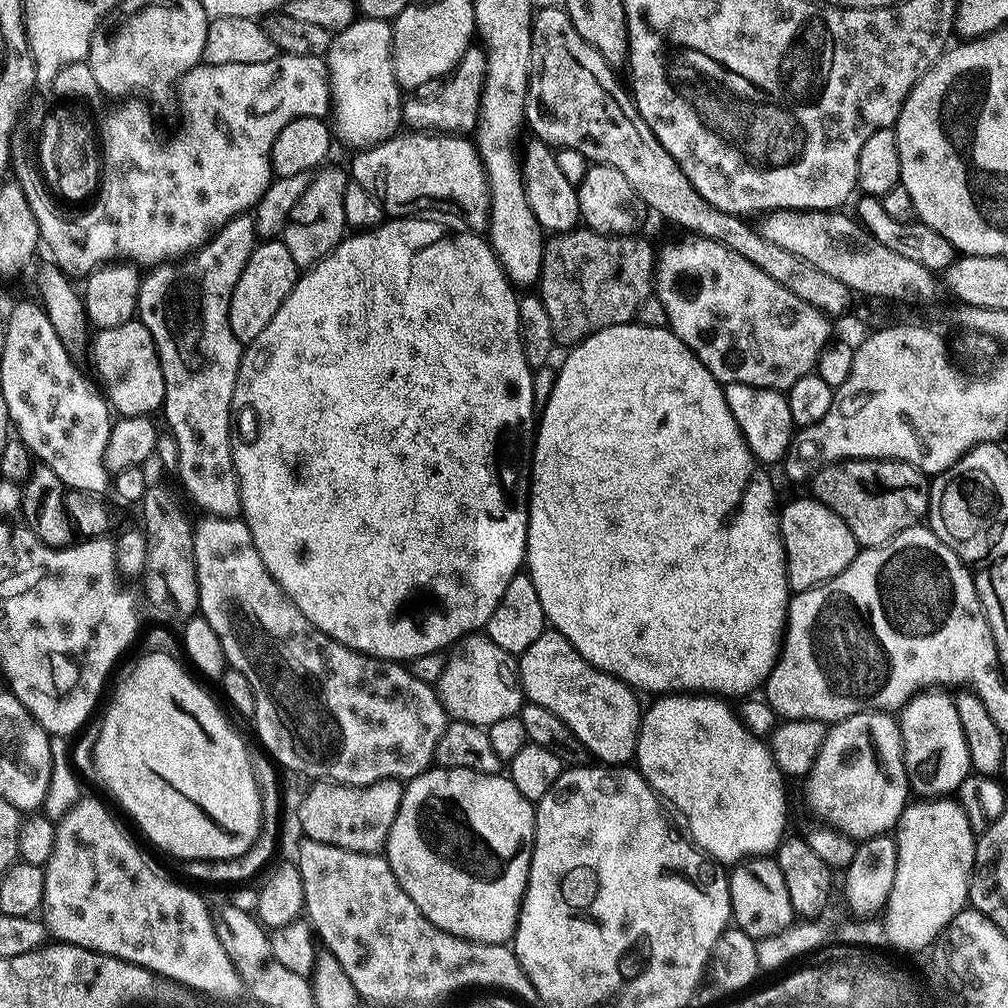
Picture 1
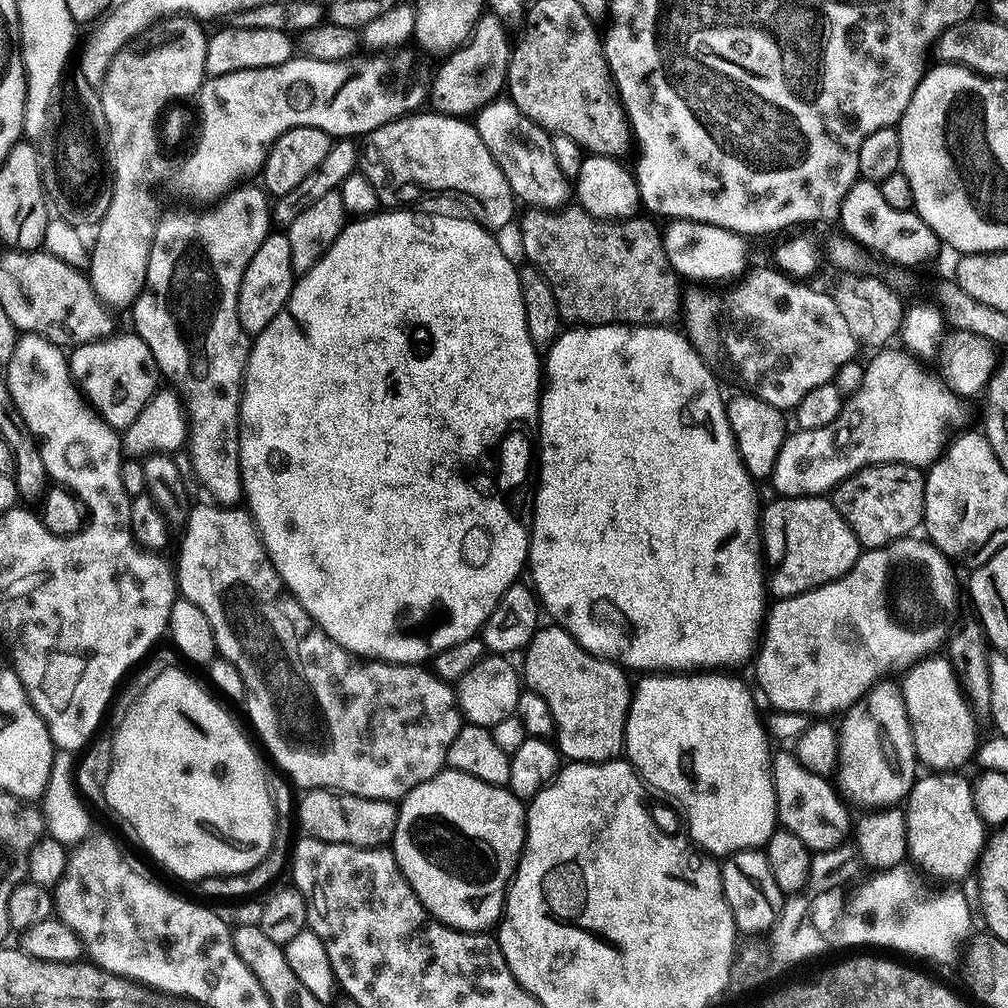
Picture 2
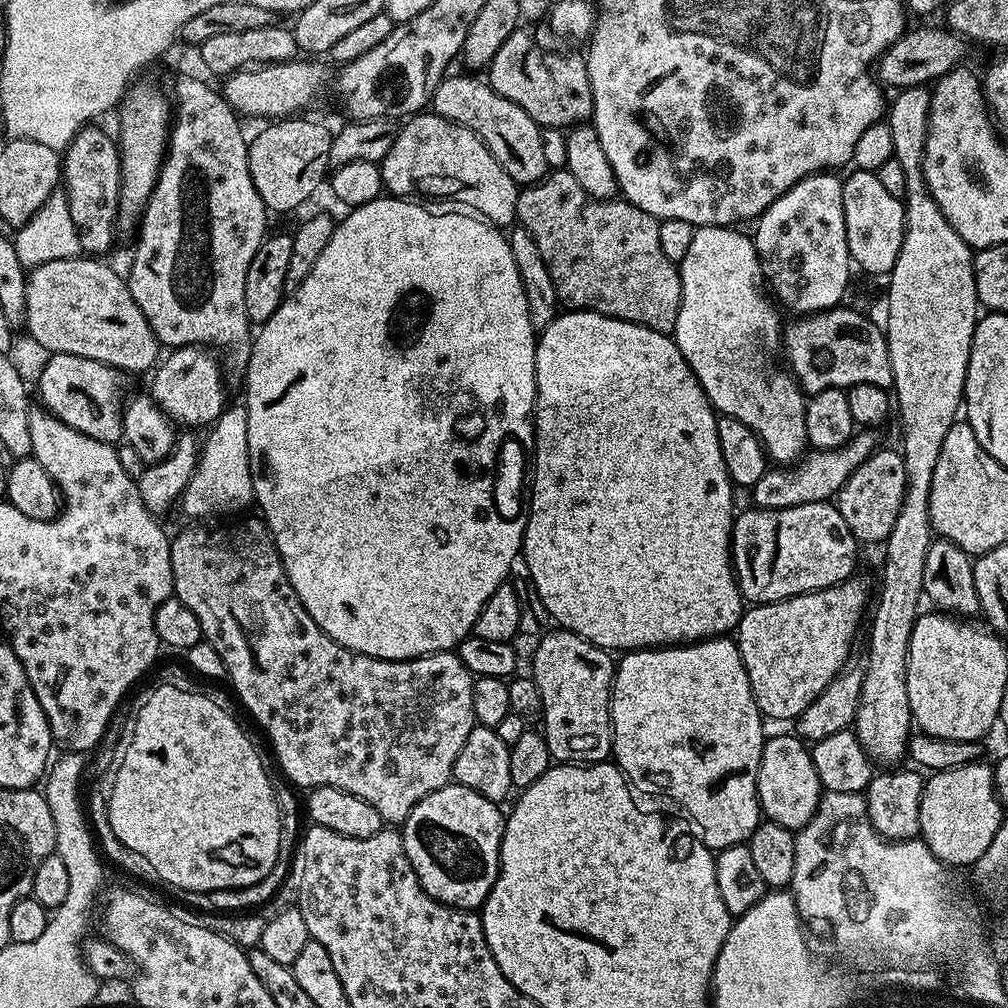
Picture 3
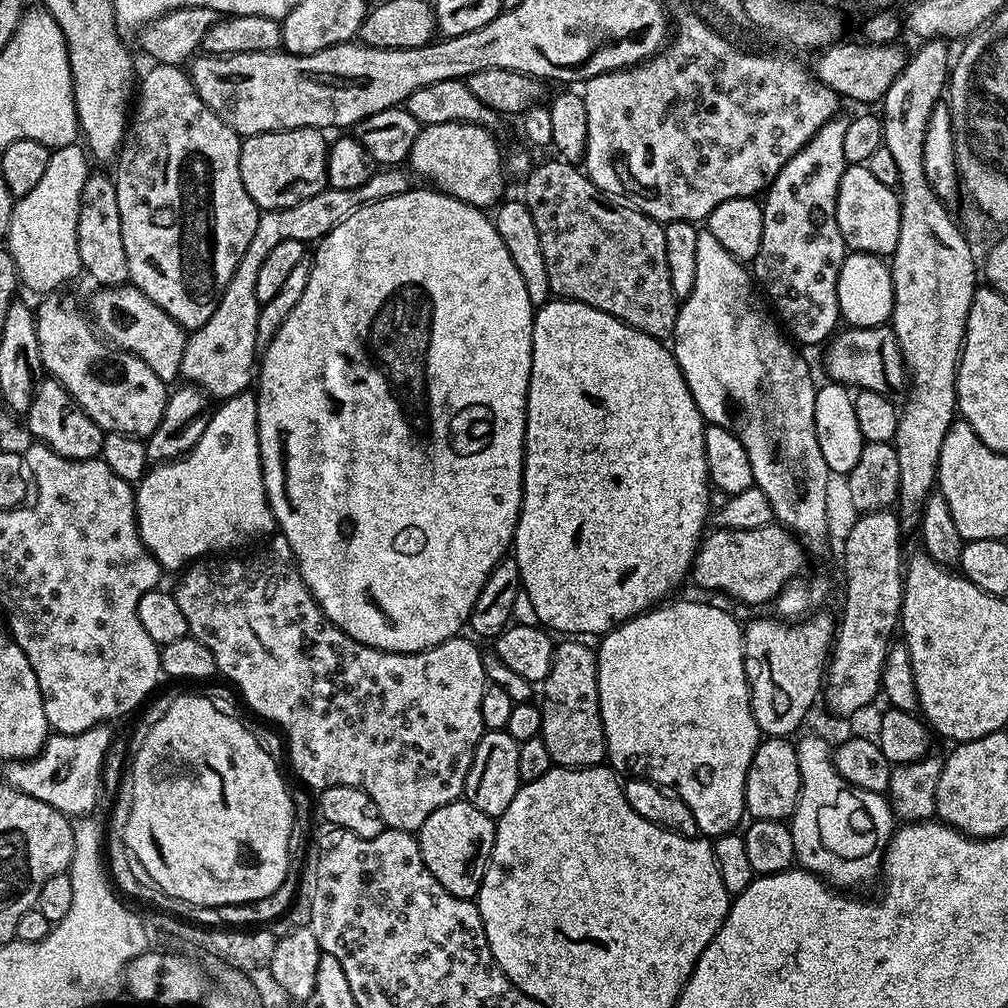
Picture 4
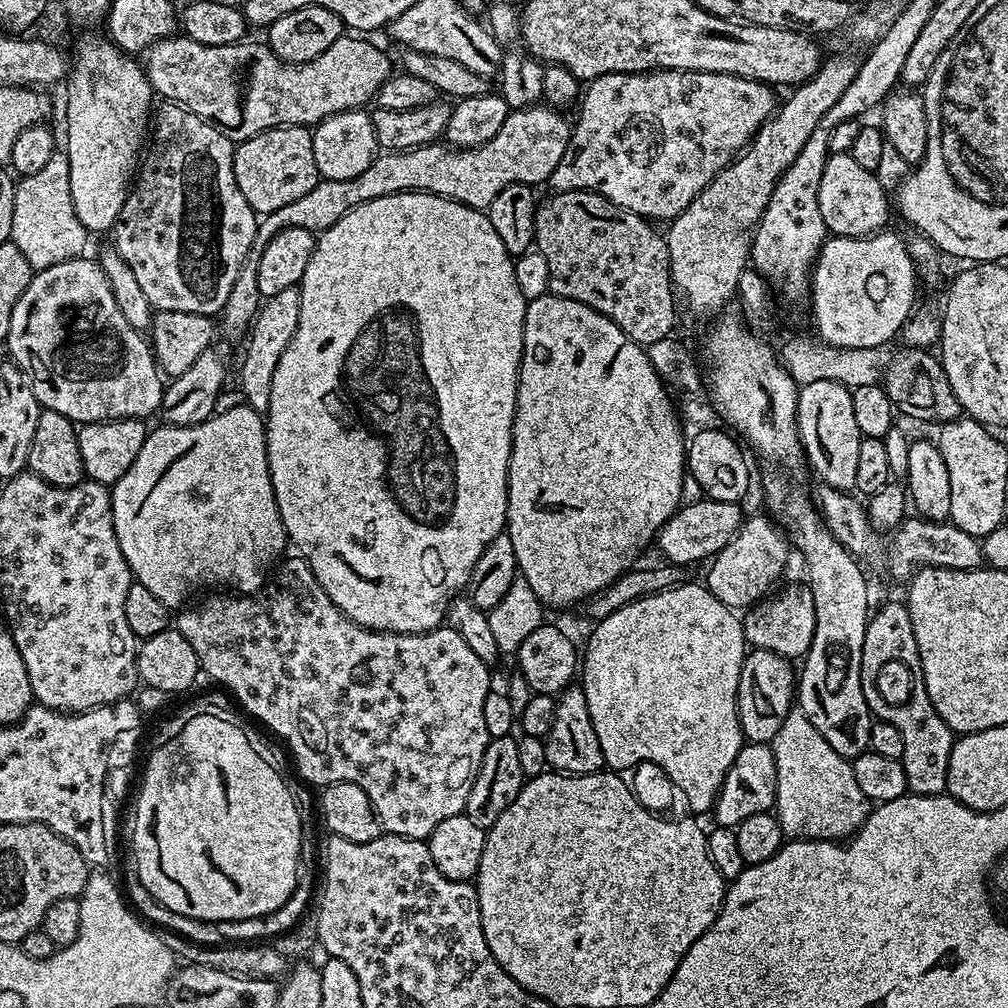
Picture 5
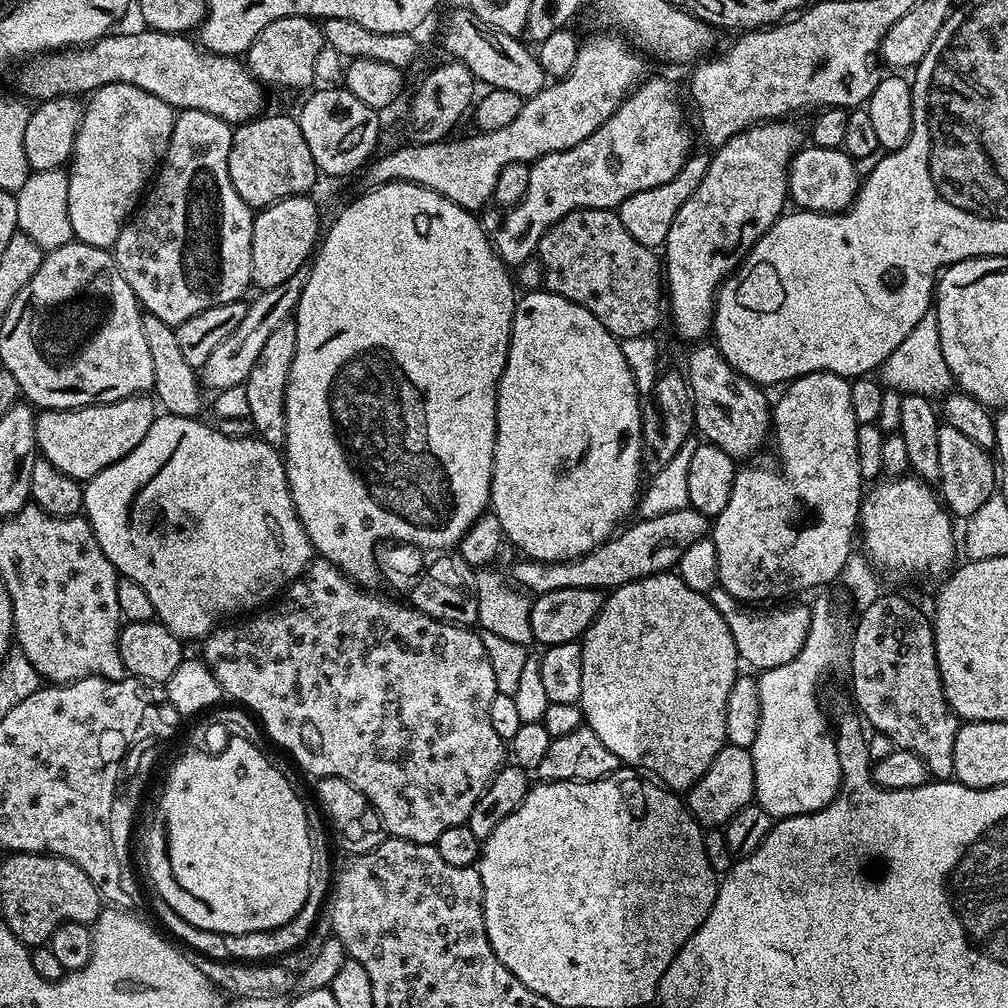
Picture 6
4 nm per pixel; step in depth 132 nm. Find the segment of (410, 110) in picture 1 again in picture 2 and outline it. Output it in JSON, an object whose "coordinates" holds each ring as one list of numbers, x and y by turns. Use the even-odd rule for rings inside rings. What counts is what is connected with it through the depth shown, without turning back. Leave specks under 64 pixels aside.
{"coordinates":[[495,14,480,15,468,39,443,57,444,65,430,80,431,111,441,112,444,116,466,118,505,91,512,44,504,24,505,21]]}

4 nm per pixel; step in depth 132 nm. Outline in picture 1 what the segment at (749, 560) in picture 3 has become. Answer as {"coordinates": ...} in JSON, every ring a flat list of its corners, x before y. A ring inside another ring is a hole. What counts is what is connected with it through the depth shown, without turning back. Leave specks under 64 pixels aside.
{"coordinates":[[815,498,792,500,778,512,778,531,784,550,784,570,788,576,788,586,793,593,817,588,820,584,833,580,850,562,854,562,858,545,850,526,834,514,826,505]]}

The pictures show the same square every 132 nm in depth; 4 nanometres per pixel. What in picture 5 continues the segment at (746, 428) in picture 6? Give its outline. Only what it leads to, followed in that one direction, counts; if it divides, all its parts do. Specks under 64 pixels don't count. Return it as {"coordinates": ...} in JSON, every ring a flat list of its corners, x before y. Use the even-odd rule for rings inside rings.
{"coordinates":[[823,482,817,483,817,485,816,492,814,488,814,499,830,534,834,534,837,542,847,552,852,553,865,569,888,568,889,574,894,579,907,582,912,579,914,570,921,566,970,570,981,567,985,563,981,537,966,534,966,530,958,530,958,526,954,526,950,522,905,518,891,529,889,536,892,537,889,538,888,544,884,544,885,533,872,525,867,507,855,495,832,488]]}

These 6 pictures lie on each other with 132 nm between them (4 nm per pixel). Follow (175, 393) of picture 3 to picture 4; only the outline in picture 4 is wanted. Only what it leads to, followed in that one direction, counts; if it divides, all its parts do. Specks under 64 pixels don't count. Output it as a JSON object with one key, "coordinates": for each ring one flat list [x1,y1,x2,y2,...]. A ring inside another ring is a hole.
{"coordinates":[[384,166,373,171,372,177,362,186,354,186,354,190,326,187,318,194,314,194,314,198,298,202,298,206,261,211,258,227,254,229,254,238,250,238,250,246,246,246,242,262,238,262,234,274,230,274,230,282,226,282,226,290,222,290,222,298,214,314,210,314,204,325,188,336,186,350,182,350,180,376,189,385,203,389,212,398,215,396,227,398,249,391,253,387,254,373,258,368,256,335,261,306,258,302,258,293,254,290,254,282,258,279,258,269,270,255,270,250,274,250,274,246,278,246,278,242,283,240,319,242,324,239,326,233,334,230,334,226,338,226,338,222,354,214,354,210,358,210,362,205,372,204,382,198,394,198,409,191,409,173,407,171,404,173,404,170,400,166]]}

